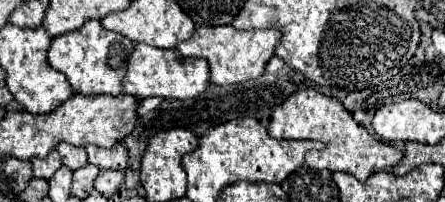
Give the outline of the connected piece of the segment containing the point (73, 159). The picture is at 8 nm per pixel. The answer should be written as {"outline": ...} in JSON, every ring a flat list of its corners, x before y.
{"outline":[[60,143,56,147,56,151,60,153,62,157,62,163,66,167,70,167,72,171,78,169,78,167,84,167,88,163,88,157,86,157,86,149,84,147,74,147,70,143]]}

